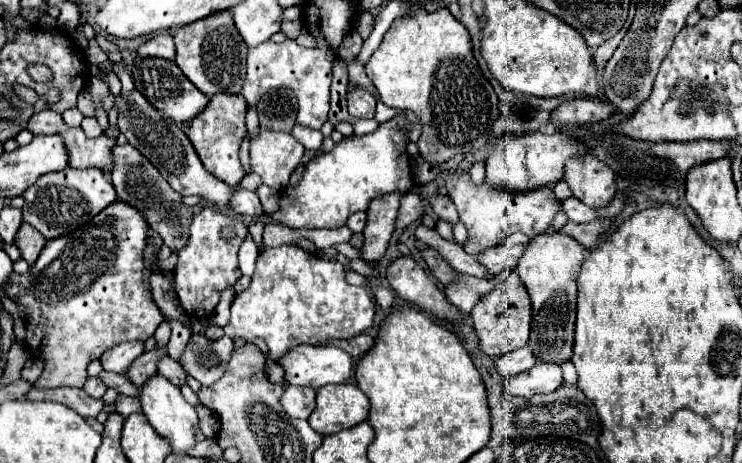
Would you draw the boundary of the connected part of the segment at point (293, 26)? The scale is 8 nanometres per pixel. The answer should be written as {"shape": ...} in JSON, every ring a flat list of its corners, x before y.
{"shape":[[284,20,284,22,282,22,282,32,284,32,288,38,298,38,298,36,302,34,302,30,304,30,302,20,294,20,294,22]]}

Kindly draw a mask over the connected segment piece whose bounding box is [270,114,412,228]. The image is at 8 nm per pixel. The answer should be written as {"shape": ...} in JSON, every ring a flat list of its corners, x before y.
{"shape":[[398,114,392,120,380,124,374,132,364,136,348,136,340,140,330,152,324,152,312,158,302,178,296,186,288,186,280,192,280,208,270,216,272,220,290,226,290,228,340,228,346,224,348,216,354,212,364,212,368,202,376,196,392,194,392,192,408,192,412,190,412,176,410,176,410,158,408,158,408,136,406,136,406,116]]}

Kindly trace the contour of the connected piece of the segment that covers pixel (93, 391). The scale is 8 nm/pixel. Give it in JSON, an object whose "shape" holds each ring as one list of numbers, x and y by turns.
{"shape":[[88,378,86,384,84,384,84,392,88,392,88,396,102,398,104,392,106,392,106,386,104,386,104,382,98,380,98,378]]}

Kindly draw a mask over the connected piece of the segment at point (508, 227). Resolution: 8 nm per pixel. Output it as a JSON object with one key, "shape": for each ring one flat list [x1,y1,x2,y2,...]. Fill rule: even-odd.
{"shape":[[456,170,446,176,446,188,448,196,454,200,458,208,460,220,468,228,464,252,472,256,502,244,504,238,514,232,524,232,530,238,546,232,556,212,560,210,560,202,556,200,550,186,540,186,532,192,504,192,502,188,488,188,488,182,474,184,466,170]]}

